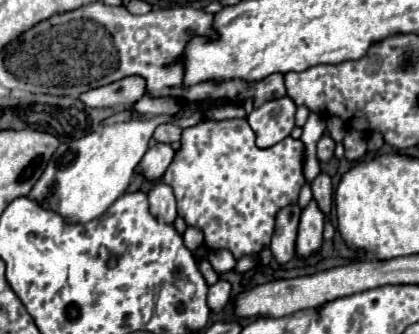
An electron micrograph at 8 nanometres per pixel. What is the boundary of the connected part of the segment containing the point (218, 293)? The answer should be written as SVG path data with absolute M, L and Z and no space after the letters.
M218 280L214 286L208 290L208 308L212 312L220 312L230 298L230 284L226 280Z

